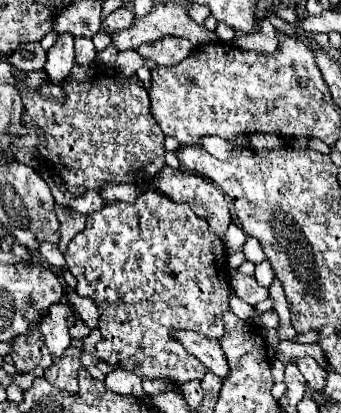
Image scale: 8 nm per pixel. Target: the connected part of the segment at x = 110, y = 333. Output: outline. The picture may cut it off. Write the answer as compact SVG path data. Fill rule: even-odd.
M146 190L134 204L114 202L100 212L86 216L86 228L76 234L66 252L68 270L76 276L76 292L96 302L100 310L102 338L96 344L98 358L106 362L120 362L122 370L136 372L140 378L168 376L176 386L188 380L200 380L204 364L188 356L180 344L168 338L172 328L184 328L204 334L206 338L222 336L222 314L228 310L228 258L222 238L208 228L208 222L198 218L188 204L168 200L162 192Z

